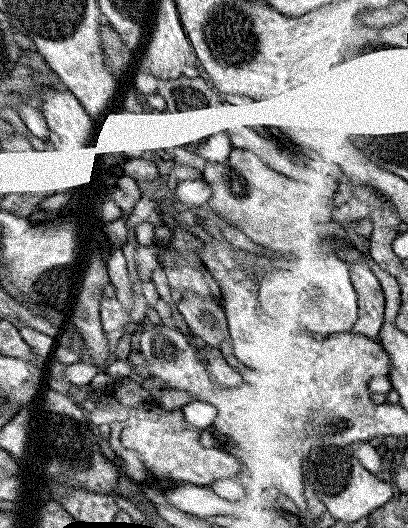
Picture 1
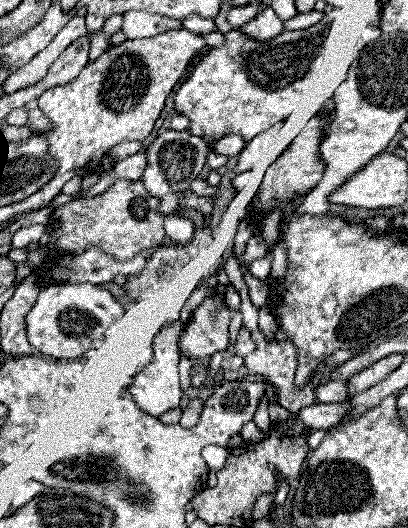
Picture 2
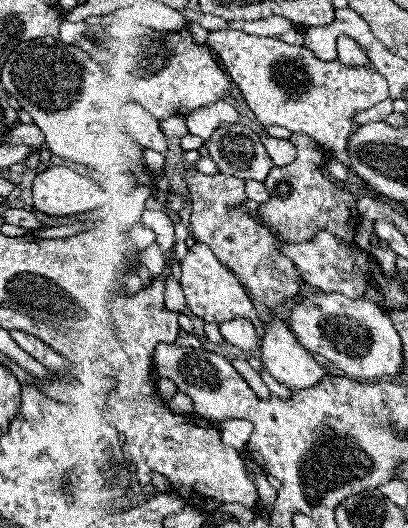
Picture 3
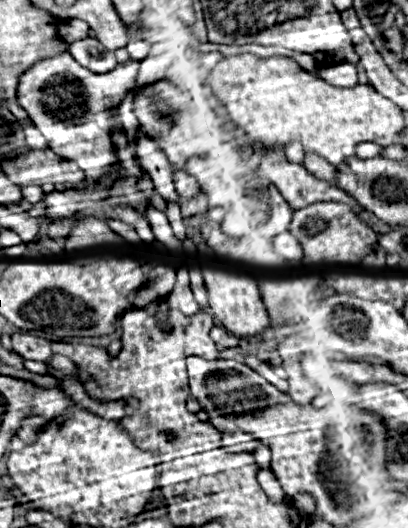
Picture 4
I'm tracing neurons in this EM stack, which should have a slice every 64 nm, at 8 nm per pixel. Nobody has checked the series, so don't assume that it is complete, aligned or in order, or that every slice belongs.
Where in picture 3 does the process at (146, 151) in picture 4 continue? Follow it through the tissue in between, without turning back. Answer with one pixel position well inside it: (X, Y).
(143, 127)

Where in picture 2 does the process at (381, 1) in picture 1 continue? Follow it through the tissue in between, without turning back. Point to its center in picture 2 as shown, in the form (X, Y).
(17, 117)

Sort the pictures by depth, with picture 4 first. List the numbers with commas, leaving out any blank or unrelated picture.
4, 3, 2, 1

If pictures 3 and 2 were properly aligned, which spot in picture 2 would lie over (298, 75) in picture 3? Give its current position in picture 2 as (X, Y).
(117, 80)

